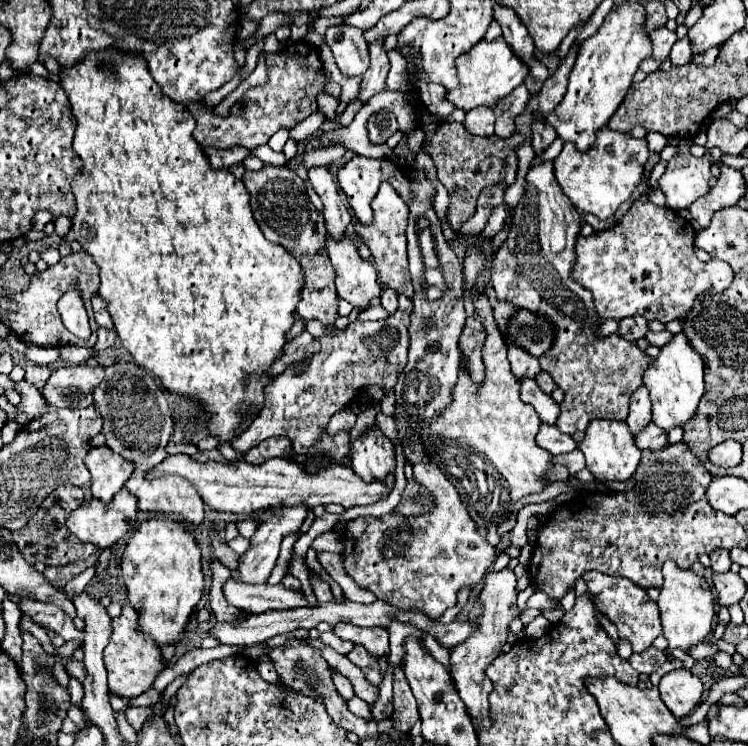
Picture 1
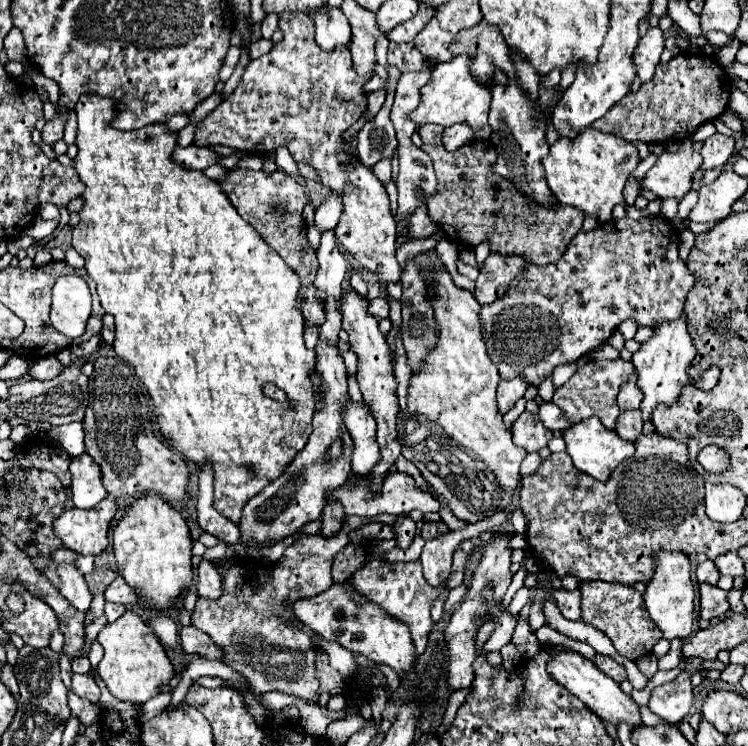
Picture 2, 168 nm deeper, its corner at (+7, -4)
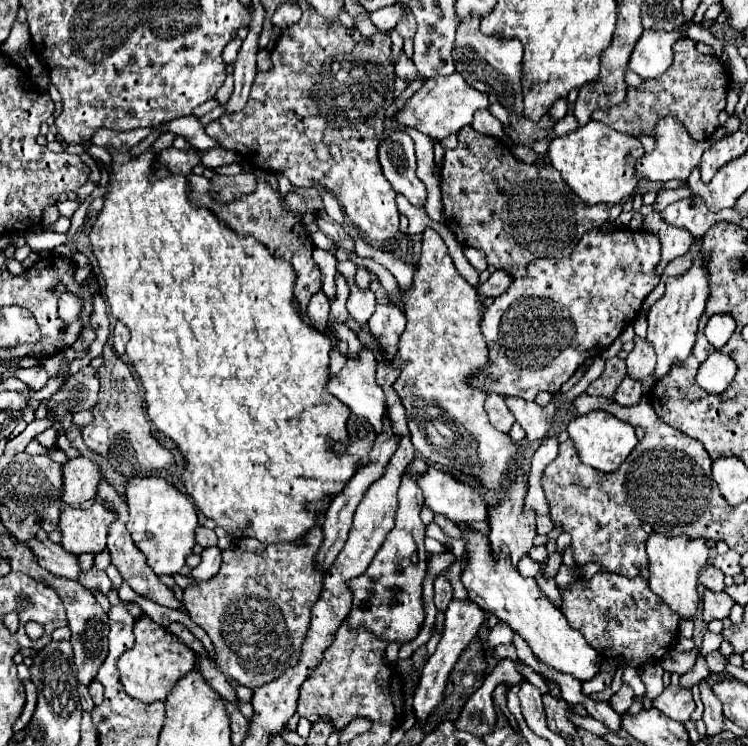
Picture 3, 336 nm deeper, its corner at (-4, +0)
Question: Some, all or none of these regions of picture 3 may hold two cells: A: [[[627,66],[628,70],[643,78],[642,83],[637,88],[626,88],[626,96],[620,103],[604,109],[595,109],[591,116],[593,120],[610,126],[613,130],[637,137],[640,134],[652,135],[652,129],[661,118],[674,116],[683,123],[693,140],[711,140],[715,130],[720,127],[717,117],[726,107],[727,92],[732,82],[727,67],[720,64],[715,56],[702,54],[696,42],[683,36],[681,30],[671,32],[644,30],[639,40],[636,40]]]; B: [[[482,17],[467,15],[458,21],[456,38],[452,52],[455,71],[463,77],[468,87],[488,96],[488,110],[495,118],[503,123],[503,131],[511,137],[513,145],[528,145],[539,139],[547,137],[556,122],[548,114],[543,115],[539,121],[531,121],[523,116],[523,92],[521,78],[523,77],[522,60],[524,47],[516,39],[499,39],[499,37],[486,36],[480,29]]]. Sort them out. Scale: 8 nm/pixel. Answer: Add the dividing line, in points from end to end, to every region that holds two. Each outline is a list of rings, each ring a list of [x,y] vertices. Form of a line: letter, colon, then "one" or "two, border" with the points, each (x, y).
A: two, border (682, 35), (672, 45), (672, 59), (668, 67), (660, 75), (643, 80)
B: one

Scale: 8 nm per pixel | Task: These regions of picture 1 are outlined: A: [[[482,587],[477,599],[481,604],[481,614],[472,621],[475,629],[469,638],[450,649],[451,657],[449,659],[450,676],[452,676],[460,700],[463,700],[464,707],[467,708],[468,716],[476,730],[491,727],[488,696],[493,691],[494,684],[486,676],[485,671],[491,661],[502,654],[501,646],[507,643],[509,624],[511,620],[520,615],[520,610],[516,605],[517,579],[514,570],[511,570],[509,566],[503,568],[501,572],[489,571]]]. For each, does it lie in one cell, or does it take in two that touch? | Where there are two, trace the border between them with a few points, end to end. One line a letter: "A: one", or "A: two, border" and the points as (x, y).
A: one

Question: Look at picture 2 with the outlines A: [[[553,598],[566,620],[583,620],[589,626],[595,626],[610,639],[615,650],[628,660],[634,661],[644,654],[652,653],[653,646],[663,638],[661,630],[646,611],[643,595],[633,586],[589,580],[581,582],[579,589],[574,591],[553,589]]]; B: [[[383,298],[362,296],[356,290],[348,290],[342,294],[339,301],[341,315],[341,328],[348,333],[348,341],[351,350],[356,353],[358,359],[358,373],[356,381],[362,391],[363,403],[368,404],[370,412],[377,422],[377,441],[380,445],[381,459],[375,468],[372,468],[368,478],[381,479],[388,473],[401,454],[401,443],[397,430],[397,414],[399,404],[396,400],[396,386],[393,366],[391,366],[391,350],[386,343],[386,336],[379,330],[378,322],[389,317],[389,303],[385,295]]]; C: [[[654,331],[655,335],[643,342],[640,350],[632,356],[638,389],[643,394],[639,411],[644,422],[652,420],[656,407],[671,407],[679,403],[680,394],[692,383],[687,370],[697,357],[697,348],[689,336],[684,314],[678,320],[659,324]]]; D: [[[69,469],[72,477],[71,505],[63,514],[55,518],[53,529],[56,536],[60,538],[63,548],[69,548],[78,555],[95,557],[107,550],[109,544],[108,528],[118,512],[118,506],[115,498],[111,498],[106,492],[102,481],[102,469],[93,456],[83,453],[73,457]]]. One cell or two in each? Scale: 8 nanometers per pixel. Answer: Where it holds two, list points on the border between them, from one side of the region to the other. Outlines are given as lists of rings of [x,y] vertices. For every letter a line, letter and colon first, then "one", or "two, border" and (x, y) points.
A: two, border (579, 589), (582, 601), (580, 604), (581, 619)
B: two, border (370, 297), (368, 310), (378, 321)
C: one
D: two, border (108, 495), (90, 509), (70, 505)

